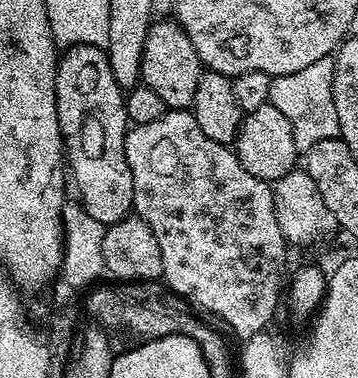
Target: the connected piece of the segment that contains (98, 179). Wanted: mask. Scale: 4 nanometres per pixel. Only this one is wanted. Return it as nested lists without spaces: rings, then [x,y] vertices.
[[[70,46],[56,64],[58,124],[64,137],[66,166],[80,189],[78,195],[86,212],[105,228],[129,217],[134,207],[134,180],[126,160],[124,141],[130,129],[124,107],[126,94],[110,68],[107,53],[99,46]]]

